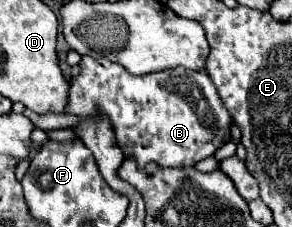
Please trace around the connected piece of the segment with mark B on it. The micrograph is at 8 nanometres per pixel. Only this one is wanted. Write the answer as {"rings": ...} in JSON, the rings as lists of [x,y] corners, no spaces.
{"rings":[[[81,58],[81,74],[71,80],[71,92],[69,92],[69,104],[67,114],[77,114],[81,118],[99,116],[99,112],[105,112],[105,116],[113,124],[115,136],[119,134],[119,148],[125,156],[133,156],[137,164],[145,166],[147,162],[157,162],[161,166],[193,166],[203,158],[209,158],[215,154],[217,148],[221,148],[225,142],[231,140],[231,114],[227,112],[223,100],[217,96],[217,88],[207,72],[195,72],[187,68],[173,68],[173,70],[161,70],[151,72],[145,76],[133,76],[121,64],[109,62],[105,58]]]}

